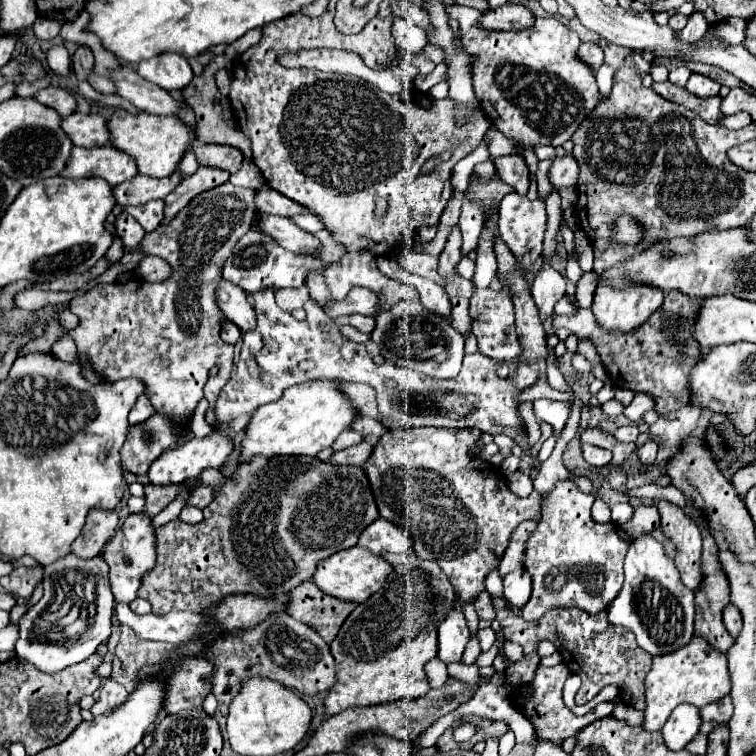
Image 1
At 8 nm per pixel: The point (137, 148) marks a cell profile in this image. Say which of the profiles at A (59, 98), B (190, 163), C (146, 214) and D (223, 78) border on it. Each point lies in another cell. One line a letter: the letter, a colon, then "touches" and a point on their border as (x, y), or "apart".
A: apart
B: touches (182, 158)
C: apart
D: apart

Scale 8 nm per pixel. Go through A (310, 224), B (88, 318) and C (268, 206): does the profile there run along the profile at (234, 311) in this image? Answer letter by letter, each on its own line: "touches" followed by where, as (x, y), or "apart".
A: apart
B: touches (216, 301)
C: apart

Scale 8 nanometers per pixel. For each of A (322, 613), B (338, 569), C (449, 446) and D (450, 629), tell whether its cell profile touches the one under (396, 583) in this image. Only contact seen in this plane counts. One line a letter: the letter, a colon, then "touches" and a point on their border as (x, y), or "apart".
A: touches (343, 623)
B: touches (382, 584)
C: touches (440, 569)
D: touches (437, 630)

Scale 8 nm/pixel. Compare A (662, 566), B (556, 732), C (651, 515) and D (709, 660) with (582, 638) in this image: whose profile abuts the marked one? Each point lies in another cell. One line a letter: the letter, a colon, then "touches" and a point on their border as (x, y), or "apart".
A: touches (632, 633)
B: touches (568, 667)
C: apart
D: touches (644, 684)

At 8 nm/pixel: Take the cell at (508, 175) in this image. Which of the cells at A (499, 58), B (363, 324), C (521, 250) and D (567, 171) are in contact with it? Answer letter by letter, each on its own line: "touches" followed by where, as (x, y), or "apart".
A: touches (524, 161)
B: apart
C: touches (520, 193)
D: apart

